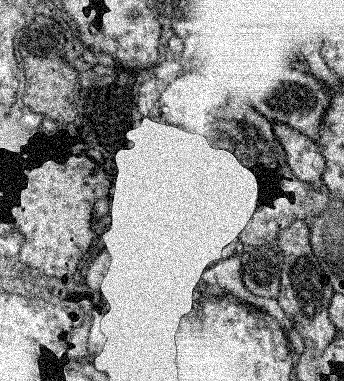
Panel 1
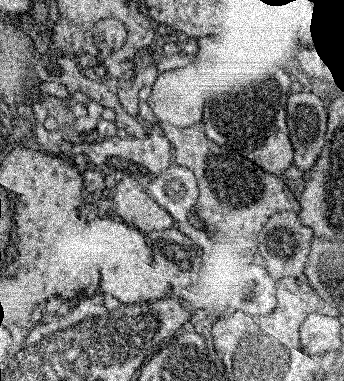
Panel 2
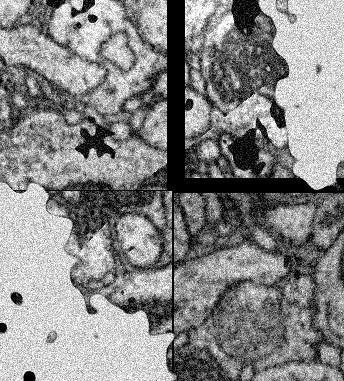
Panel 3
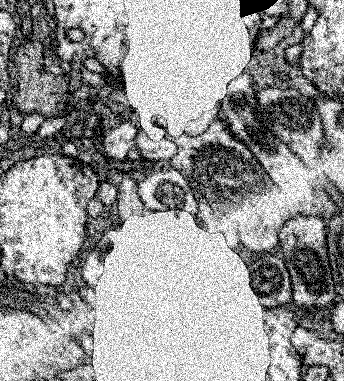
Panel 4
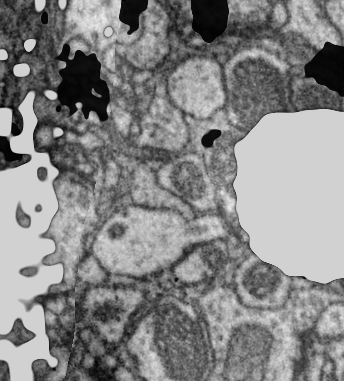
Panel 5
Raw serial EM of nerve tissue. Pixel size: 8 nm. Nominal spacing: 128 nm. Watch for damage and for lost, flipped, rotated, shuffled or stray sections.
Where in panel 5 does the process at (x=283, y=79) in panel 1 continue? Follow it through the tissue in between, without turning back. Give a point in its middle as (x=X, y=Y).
(x=319, y=103)

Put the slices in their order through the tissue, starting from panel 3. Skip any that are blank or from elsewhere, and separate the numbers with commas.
3, 2, 5, 4, 1

